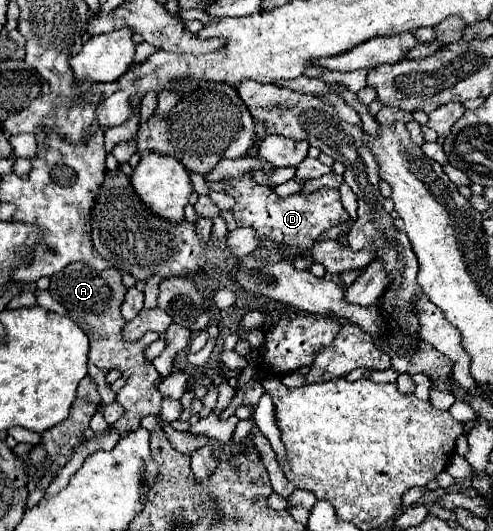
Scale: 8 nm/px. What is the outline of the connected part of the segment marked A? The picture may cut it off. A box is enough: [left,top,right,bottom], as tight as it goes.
[50,263,162,435]

